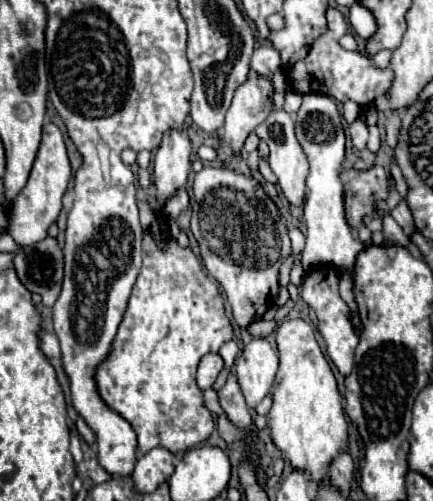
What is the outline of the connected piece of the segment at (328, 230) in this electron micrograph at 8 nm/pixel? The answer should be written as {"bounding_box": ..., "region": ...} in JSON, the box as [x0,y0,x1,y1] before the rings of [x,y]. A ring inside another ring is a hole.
{"bounding_box":[295,94,365,272],"region":[[[305,94],[303,104],[297,112],[295,124],[297,140],[309,160],[307,176],[307,200],[305,200],[305,224],[307,224],[307,246],[303,250],[303,272],[311,272],[313,266],[353,266],[357,254],[365,248],[363,242],[355,240],[345,220],[343,210],[343,184],[339,180],[339,168],[345,156],[345,134],[341,128],[341,116],[335,100],[325,94]]]}

